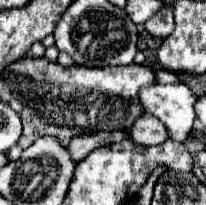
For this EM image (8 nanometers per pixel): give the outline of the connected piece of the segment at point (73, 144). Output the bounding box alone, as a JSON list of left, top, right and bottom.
[66,131,126,161]

